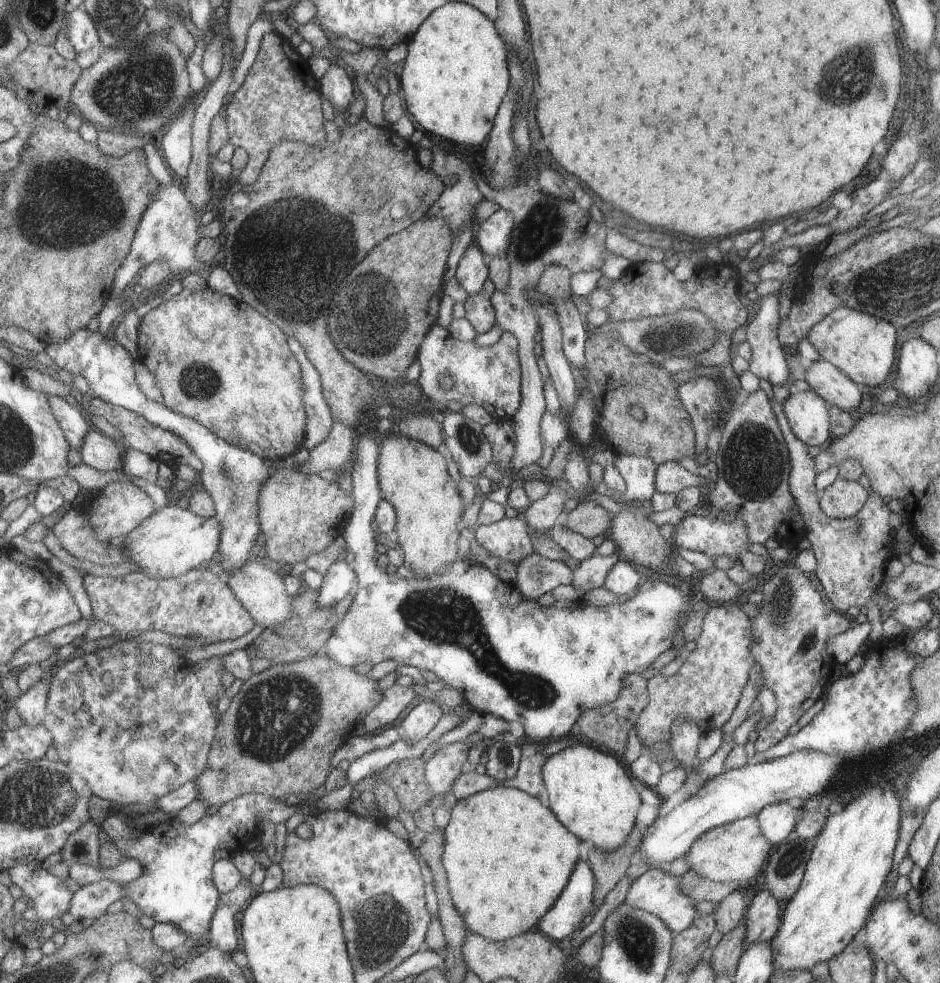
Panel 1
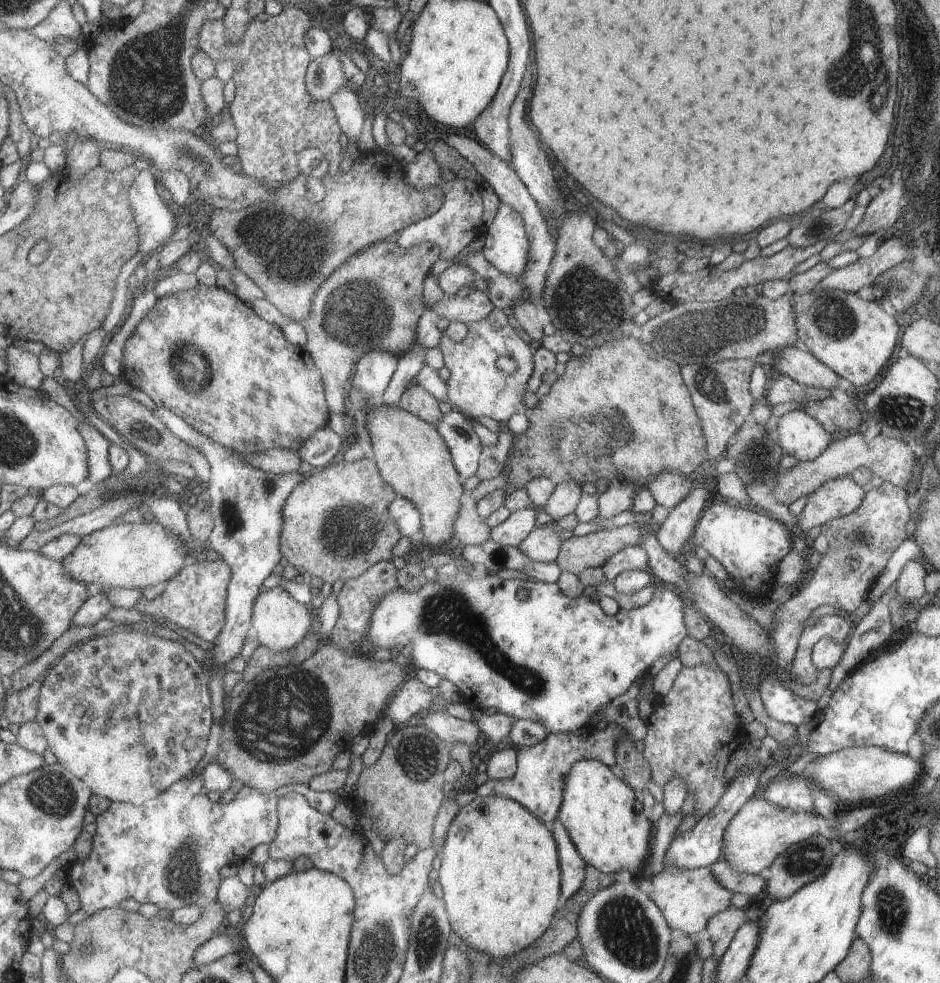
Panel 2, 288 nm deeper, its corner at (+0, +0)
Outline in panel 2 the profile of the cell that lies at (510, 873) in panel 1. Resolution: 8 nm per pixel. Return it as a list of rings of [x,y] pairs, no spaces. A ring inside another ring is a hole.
[[[477,796],[469,806],[465,806],[459,816],[455,818],[455,822],[451,824],[449,836],[447,836],[447,844],[441,848],[441,856],[439,856],[439,884],[443,886],[443,900],[447,904],[447,910],[451,914],[451,924],[453,924],[453,932],[463,938],[465,946],[471,950],[473,946],[479,952],[491,954],[491,956],[501,956],[501,958],[511,958],[519,952],[523,952],[525,948],[531,948],[531,944],[535,944],[541,936],[547,934],[547,930],[555,924],[555,916],[559,912],[561,906],[561,898],[563,898],[563,862],[561,862],[561,854],[559,854],[559,842],[553,834],[553,830],[549,830],[543,820],[539,816],[535,816],[529,808],[525,808],[521,802],[511,800],[511,798],[503,798],[503,796]]]

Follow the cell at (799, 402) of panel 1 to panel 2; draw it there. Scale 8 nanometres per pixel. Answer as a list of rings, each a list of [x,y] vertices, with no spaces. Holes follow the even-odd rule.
[[[803,410],[787,412],[779,418],[775,440],[783,454],[799,462],[811,462],[827,450],[827,430],[811,414]]]

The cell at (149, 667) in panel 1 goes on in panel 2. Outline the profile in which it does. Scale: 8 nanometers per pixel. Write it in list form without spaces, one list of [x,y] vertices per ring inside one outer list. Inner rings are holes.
[[[121,628],[111,636],[97,636],[91,642],[79,644],[57,666],[47,670],[37,722],[57,762],[81,778],[95,796],[143,806],[193,776],[193,770],[203,760],[213,726],[217,724],[211,680],[213,672],[185,644]]]

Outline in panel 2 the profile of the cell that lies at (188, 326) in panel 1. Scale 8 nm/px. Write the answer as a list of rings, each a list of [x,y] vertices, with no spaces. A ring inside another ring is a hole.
[[[197,286],[193,290],[181,292],[181,294],[175,294],[175,296],[159,298],[157,306],[139,324],[137,332],[127,340],[125,360],[127,360],[127,366],[125,366],[123,378],[129,386],[145,392],[159,408],[169,408],[171,412],[185,418],[189,424],[193,424],[197,430],[201,430],[203,434],[207,434],[215,442],[219,442],[219,444],[223,444],[223,446],[227,446],[235,452],[241,452],[243,456],[263,454],[263,452],[271,452],[271,450],[299,452],[303,448],[303,444],[307,444],[311,440],[311,436],[315,436],[315,432],[325,430],[331,422],[331,412],[329,412],[329,406],[327,406],[327,400],[325,400],[325,388],[323,388],[323,372],[315,366],[311,354],[305,348],[299,348],[295,344],[291,344],[291,340],[287,340],[281,326],[269,324],[267,320],[263,320],[255,312],[255,308],[251,308],[247,302],[243,302],[237,294],[231,294],[223,288]]]

